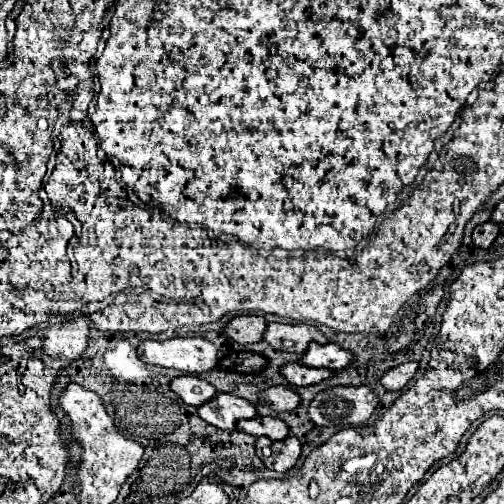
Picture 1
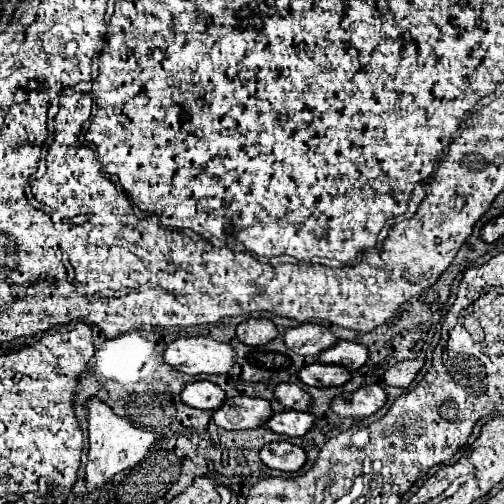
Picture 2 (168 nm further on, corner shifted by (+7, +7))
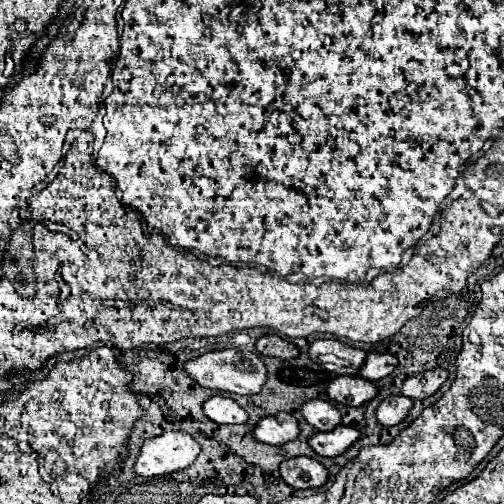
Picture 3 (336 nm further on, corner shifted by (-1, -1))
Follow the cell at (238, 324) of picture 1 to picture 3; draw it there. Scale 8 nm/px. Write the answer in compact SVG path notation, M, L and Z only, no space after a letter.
M266 334L260 336L256 342L256 348L262 356L274 356L274 358L282 358L282 360L290 360L290 358L298 358L300 350L294 342L276 336L276 334Z

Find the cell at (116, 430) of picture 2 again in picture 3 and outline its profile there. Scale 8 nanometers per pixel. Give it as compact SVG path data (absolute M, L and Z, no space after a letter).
M164 432L144 442L134 470L140 476L168 476L186 470L200 454L200 444L188 432Z

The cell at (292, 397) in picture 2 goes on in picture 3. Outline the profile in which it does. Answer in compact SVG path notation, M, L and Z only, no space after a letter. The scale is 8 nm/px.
M310 400L304 404L302 414L308 424L312 424L318 432L332 432L336 426L340 426L340 410L328 402L328 400Z

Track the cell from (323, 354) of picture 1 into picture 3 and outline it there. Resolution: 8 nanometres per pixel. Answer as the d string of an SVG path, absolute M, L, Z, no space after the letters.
M370 352L366 362L364 362L364 368L360 368L360 376L370 380L370 382L378 382L380 378L388 376L396 366L398 366L398 358L396 356Z

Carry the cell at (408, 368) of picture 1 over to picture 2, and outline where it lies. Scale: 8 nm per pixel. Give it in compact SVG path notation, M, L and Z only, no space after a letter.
M402 360L398 364L394 364L386 374L384 374L384 382L388 386L400 386L406 388L410 386L410 382L416 378L418 370L424 366L424 360Z

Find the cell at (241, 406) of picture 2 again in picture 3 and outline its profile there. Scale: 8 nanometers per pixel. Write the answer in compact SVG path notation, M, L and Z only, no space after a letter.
M280 412L276 416L262 418L258 422L256 430L252 432L252 436L256 440L260 440L264 444L276 444L276 446L282 446L282 444L296 440L298 434L300 434L298 420L288 412Z

